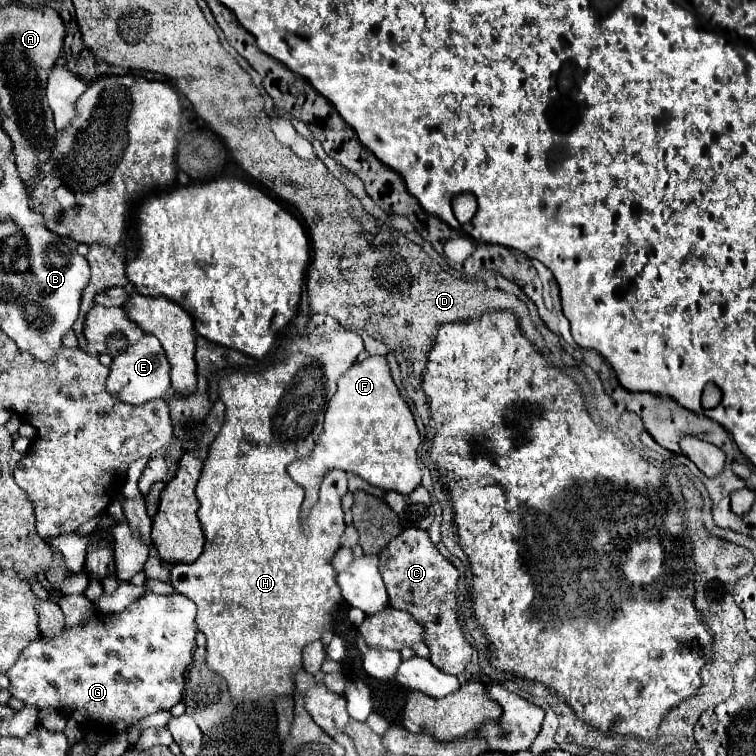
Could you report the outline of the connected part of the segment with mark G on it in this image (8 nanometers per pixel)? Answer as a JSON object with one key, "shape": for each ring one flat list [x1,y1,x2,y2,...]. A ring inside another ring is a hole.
{"shape":[[147,593,133,601,121,613,95,613,95,619,87,619,79,627,63,627,55,639,35,639,29,643,17,663,7,671,9,693,27,705,53,707,63,715,73,717,79,725,99,725,109,731,127,731,139,719,157,713,171,711,183,697,185,671,193,661,195,647,195,613,197,607,185,595,153,595]]}

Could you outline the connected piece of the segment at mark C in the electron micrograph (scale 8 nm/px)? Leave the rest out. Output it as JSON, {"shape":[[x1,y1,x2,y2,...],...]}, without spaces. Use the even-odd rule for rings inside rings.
{"shape":[[403,529,381,553,381,575,395,609,407,611,425,629,423,643,429,647,431,663,449,675,461,675,471,659,471,645,463,639,457,621,459,571,433,547,425,529]]}

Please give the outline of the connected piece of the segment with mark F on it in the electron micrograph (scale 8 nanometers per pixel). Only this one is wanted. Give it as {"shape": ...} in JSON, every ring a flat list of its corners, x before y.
{"shape":[[367,357,363,363,355,363,337,381,337,393,329,401,323,433,317,439,313,453,287,467,291,479,305,489,303,513,309,513,315,505,319,483,323,481,323,475,333,469,353,473,383,491,409,495,421,485,421,469,417,467,419,441,413,413,399,395,387,361,383,357]]}

